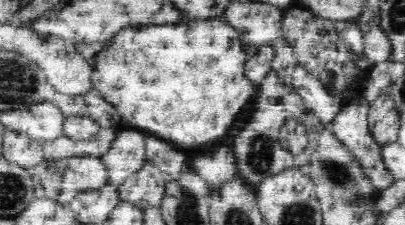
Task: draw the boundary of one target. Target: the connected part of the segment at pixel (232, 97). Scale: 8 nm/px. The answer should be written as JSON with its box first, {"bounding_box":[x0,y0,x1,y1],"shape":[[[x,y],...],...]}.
{"bounding_box":[91,18,258,152],"shape":[[[224,18],[210,19],[206,20],[206,22],[200,22],[200,24],[196,22],[196,24],[188,24],[188,26],[186,24],[178,24],[178,26],[168,24],[168,26],[148,26],[148,28],[140,28],[140,30],[126,28],[126,32],[118,32],[118,36],[114,36],[114,44],[110,48],[102,50],[95,57],[98,62],[93,65],[93,68],[98,68],[98,70],[92,70],[91,82],[100,91],[104,99],[118,109],[124,126],[156,134],[158,138],[176,144],[179,150],[184,148],[184,152],[194,150],[194,148],[204,148],[206,150],[206,146],[216,146],[216,144],[220,144],[220,142],[224,142],[228,138],[232,126],[238,122],[238,116],[242,114],[242,112],[236,112],[236,110],[242,110],[242,106],[246,108],[250,104],[250,100],[256,96],[256,92],[258,92],[256,84],[246,76],[246,70],[244,70],[244,66],[248,62],[244,46],[245,43],[242,41],[238,29],[234,28],[234,25]]]}

